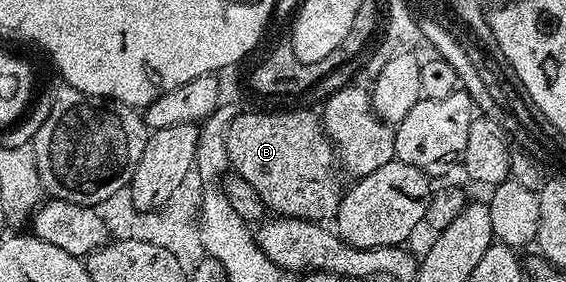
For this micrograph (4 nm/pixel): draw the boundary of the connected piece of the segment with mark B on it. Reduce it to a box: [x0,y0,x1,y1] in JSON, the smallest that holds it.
[226,109,344,223]

